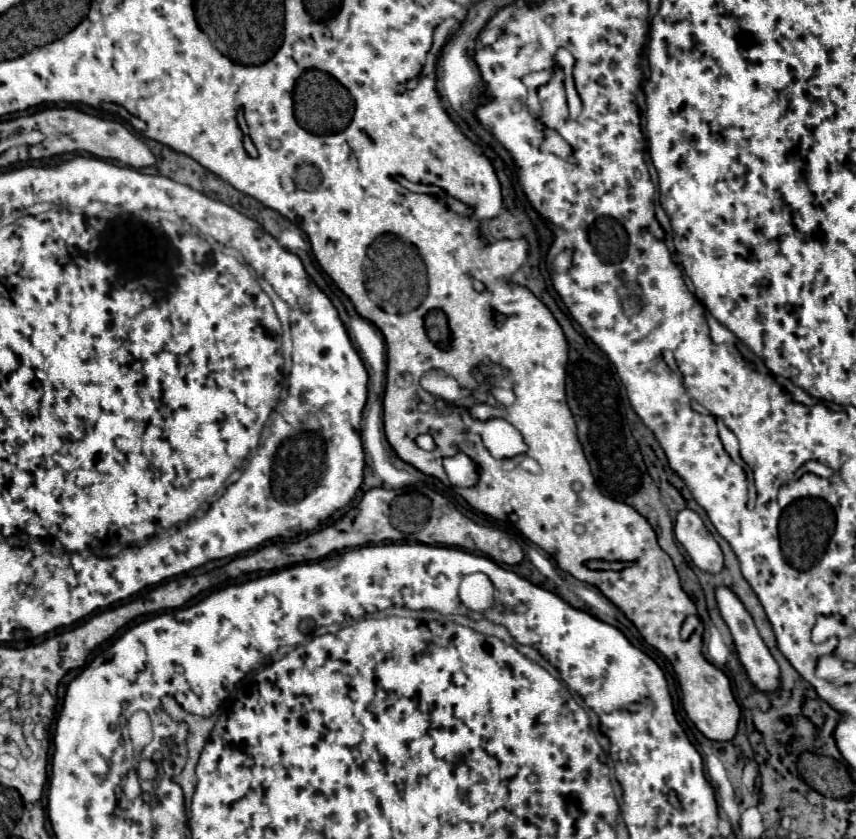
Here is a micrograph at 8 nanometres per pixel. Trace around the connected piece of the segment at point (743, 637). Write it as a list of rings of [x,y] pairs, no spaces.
[[[717,587],[715,589],[715,599],[717,599],[717,607],[719,607],[721,617],[725,619],[725,623],[731,629],[739,661],[743,663],[743,667],[745,667],[751,683],[757,689],[761,689],[761,691],[775,691],[779,687],[779,665],[775,663],[773,655],[769,653],[767,645],[763,643],[763,639],[761,639],[761,635],[759,635],[759,631],[757,631],[757,627],[753,623],[753,617],[747,613],[745,605],[739,601],[739,597],[729,587]]]

